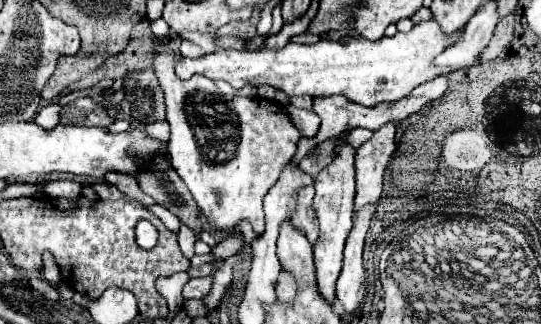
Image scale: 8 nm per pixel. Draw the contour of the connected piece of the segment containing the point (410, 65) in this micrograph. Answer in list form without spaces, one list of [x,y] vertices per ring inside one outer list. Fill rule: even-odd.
[[[434,19],[415,24],[409,32],[397,31],[393,37],[381,37],[379,41],[367,41],[361,37],[351,37],[347,43],[321,39],[315,45],[295,45],[287,43],[283,49],[271,51],[261,47],[259,51],[227,51],[217,49],[203,59],[183,59],[177,63],[175,73],[181,79],[189,79],[199,73],[209,79],[225,79],[233,89],[243,89],[245,83],[251,85],[271,85],[279,87],[289,97],[293,95],[345,95],[349,101],[359,105],[377,105],[383,101],[397,101],[407,97],[417,85],[427,83],[437,75],[447,75],[453,69],[437,67],[435,57],[447,47],[459,41],[461,33],[445,35]],[[403,47],[407,59],[403,57]]]

